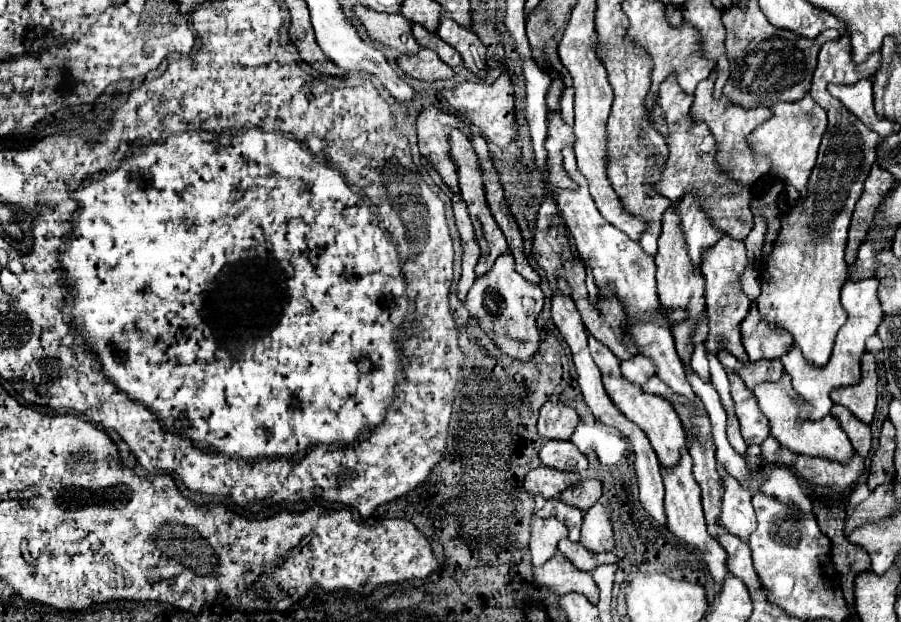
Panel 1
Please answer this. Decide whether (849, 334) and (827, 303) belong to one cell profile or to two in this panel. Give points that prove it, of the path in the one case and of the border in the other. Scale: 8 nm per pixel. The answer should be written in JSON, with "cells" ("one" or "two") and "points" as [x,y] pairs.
{"cells":"two","points":[[824,365],[827,364],[831,357],[837,332],[847,321],[848,314],[842,307],[840,295],[845,282],[849,279]]}

